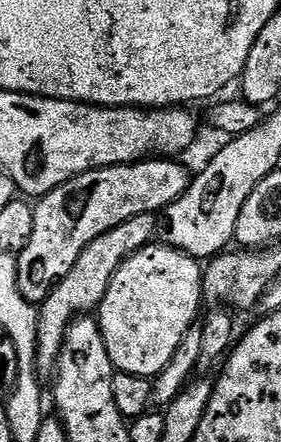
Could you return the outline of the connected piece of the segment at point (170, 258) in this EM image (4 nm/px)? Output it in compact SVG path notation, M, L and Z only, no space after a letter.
M155 242L141 248L132 258L116 270L112 282L108 286L108 294L104 294L102 303L96 309L96 319L104 346L108 350L110 360L119 372L136 374L153 378L159 376L172 362L172 354L176 354L176 346L184 342L184 338L195 327L194 319L198 311L204 308L202 298L203 265L187 252L177 252L165 242Z

